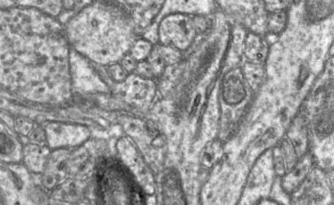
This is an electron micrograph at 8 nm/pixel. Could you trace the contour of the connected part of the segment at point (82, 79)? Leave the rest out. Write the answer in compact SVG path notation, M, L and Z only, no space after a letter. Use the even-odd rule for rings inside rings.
M70 46L69 64L74 97L89 96L93 93L111 93L91 62Z

